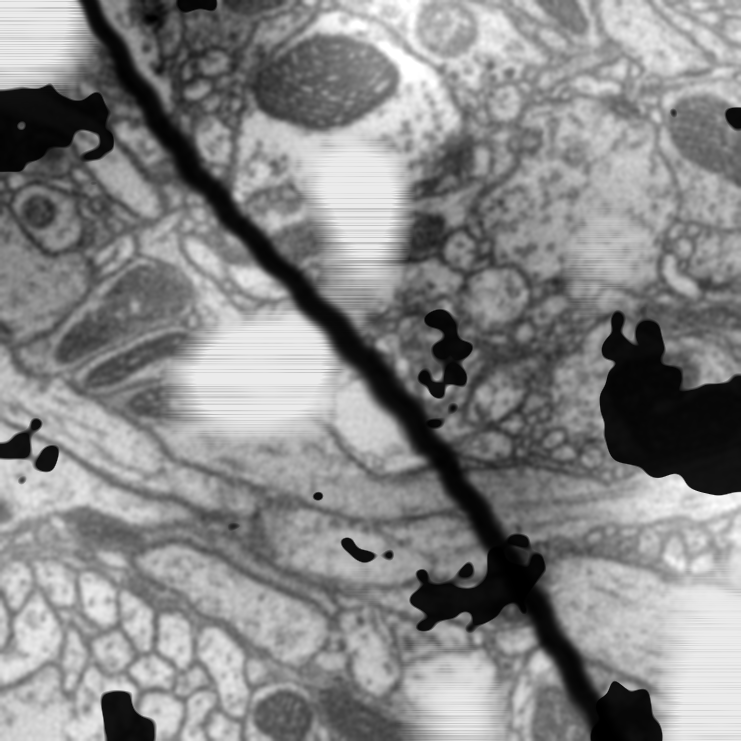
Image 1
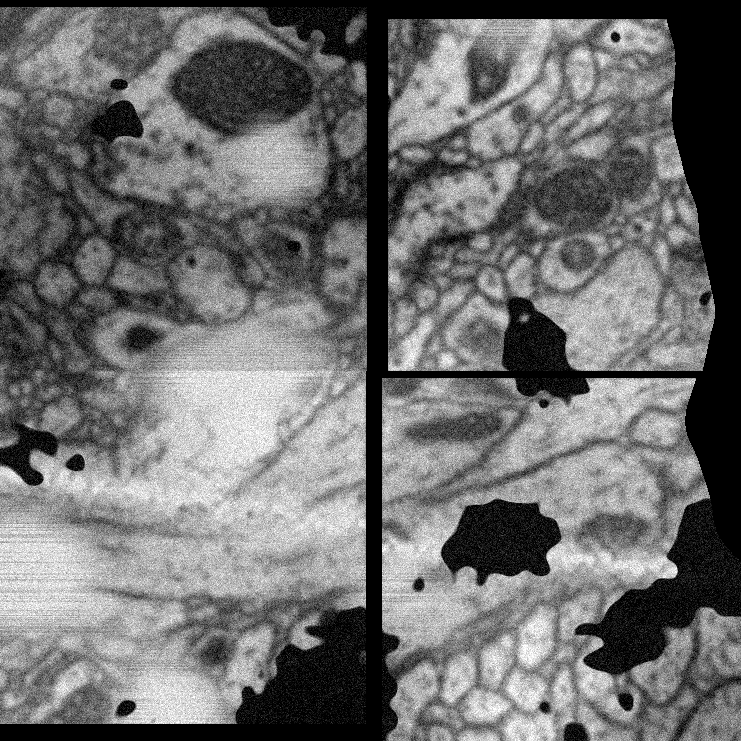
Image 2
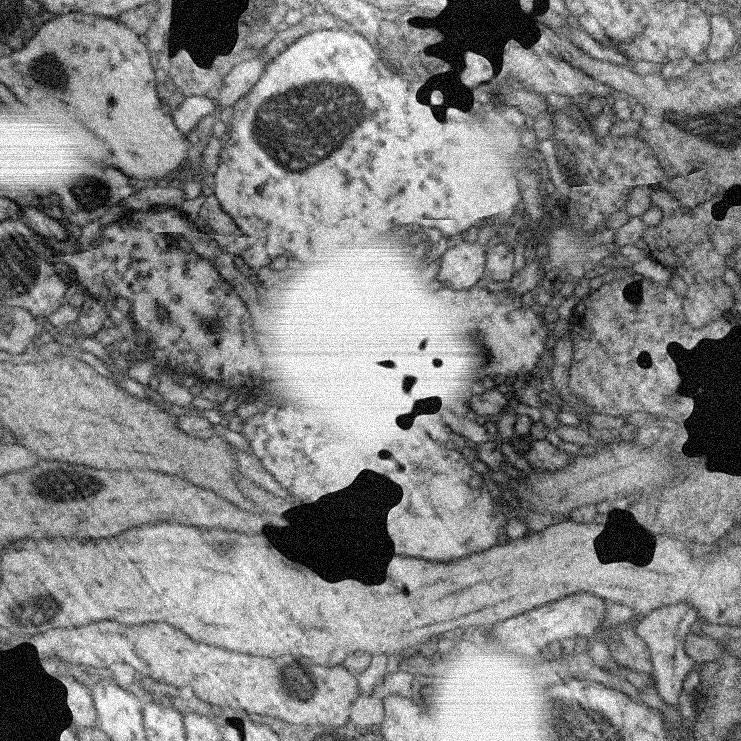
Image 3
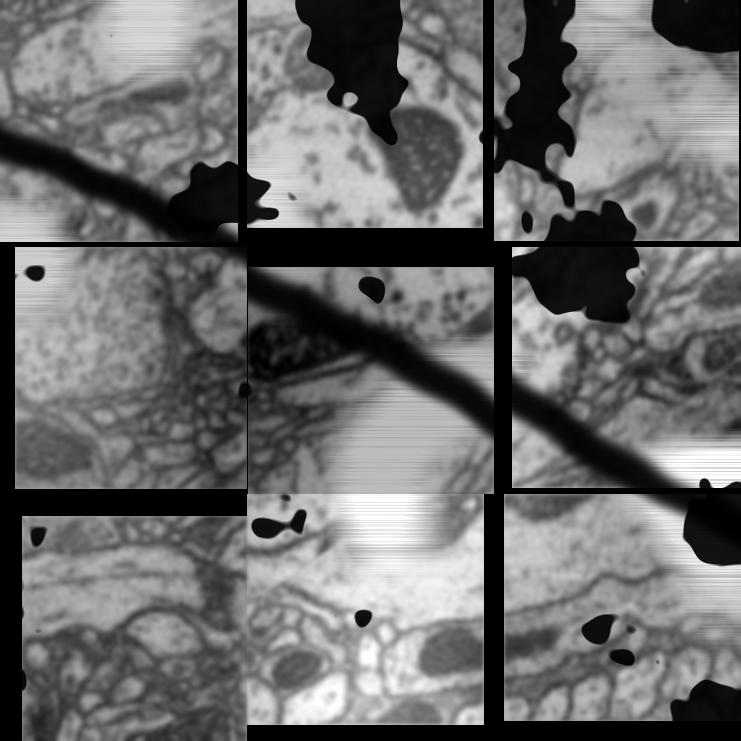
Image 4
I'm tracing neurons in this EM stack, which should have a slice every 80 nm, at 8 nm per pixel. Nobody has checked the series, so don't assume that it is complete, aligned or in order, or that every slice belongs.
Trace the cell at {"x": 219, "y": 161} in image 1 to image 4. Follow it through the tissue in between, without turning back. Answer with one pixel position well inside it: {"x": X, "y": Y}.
{"x": 643, "y": 94}

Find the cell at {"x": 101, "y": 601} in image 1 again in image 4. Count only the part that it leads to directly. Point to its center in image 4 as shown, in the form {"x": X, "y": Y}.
{"x": 636, "y": 686}

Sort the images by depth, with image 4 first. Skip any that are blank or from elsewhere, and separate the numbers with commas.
4, 3, 2, 1

